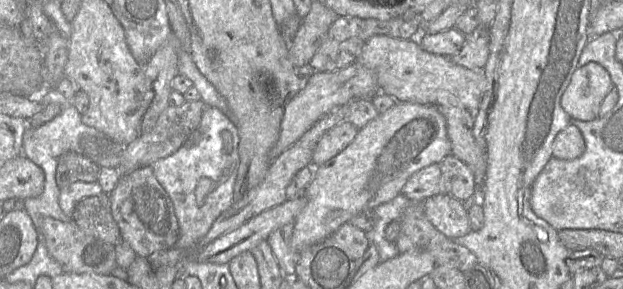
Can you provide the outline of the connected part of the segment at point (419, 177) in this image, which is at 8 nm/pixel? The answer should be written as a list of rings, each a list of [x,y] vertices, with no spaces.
[[[432,164],[414,173],[401,190],[401,194],[411,202],[441,194],[441,170],[439,164]]]

